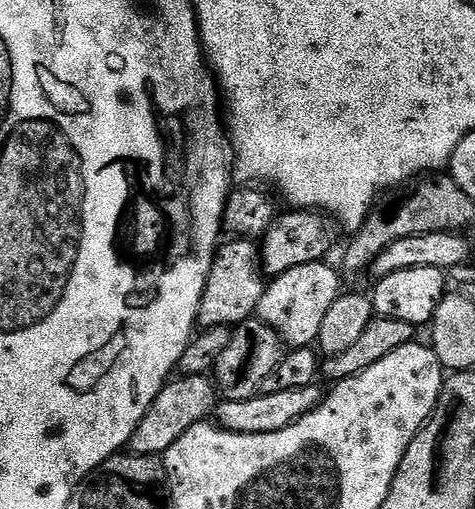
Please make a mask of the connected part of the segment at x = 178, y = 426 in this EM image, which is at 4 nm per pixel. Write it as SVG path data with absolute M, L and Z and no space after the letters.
M181 375L170 380L153 400L153 406L147 411L147 415L143 415L139 427L135 427L135 435L131 435L127 446L128 452L138 457L164 455L171 447L171 443L175 443L175 439L187 435L191 427L208 422L214 416L218 404L219 390L212 376Z

